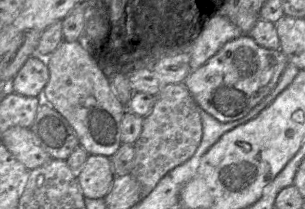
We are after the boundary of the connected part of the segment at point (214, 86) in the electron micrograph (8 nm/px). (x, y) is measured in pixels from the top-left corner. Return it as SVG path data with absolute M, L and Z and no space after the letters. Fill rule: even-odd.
M249 34L225 43L204 65L192 71L184 84L196 105L221 123L246 116L276 86L288 64L280 50L258 45Z

